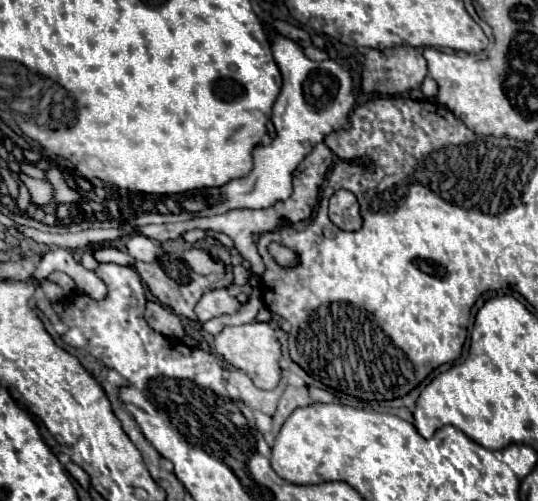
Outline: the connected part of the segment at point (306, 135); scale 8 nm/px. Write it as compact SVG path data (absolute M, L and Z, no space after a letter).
M270 33L272 41L272 51L274 51L274 61L280 67L282 73L282 89L280 95L274 103L272 109L272 123L276 127L276 137L272 139L270 145L258 145L254 149L254 169L240 179L228 181L222 187L204 187L204 189L194 189L186 193L176 193L176 195L148 195L146 193L146 225L148 223L172 223L172 221L188 221L196 217L210 217L218 213L226 213L230 209L266 209L274 205L276 201L288 199L292 195L292 173L298 167L298 163L318 145L330 131L342 129L348 125L348 113L352 111L356 99L354 99L354 69L350 65L350 59L334 61L310 61L304 53L302 47L286 37L280 37L276 33Z

